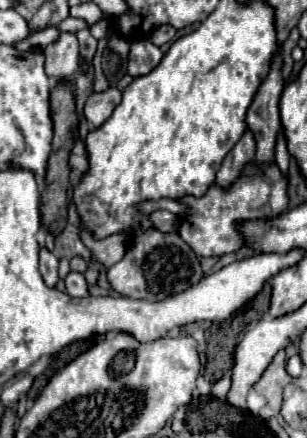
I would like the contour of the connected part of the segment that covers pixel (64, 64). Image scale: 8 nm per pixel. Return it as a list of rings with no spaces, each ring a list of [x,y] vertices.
[[[60,33],[58,41],[48,45],[44,49],[46,57],[46,75],[52,79],[70,79],[74,81],[74,75],[80,67],[80,55],[78,55],[78,39],[74,33]]]

